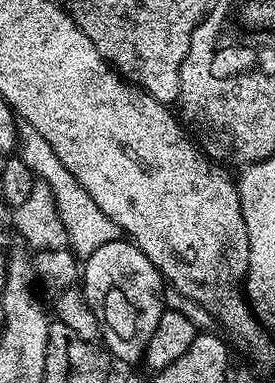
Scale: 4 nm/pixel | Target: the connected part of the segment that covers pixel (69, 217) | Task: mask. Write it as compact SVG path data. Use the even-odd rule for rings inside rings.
M24 120L18 121L16 153L22 162L28 164L28 169L33 171L35 178L49 186L53 192L58 214L65 225L67 242L79 258L88 258L97 248L113 241L110 237L112 235L112 229L110 229L112 219L96 206L96 201L88 195L88 191L84 190L83 185L75 176L64 167L52 150L51 144L36 131L36 127Z

